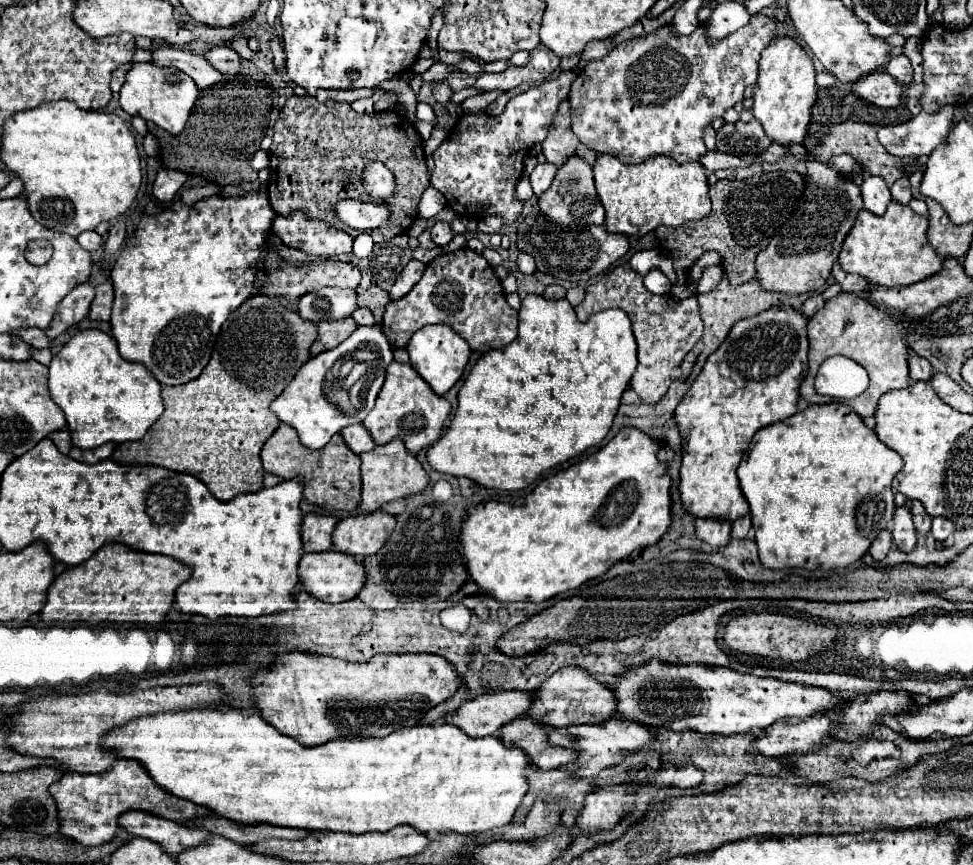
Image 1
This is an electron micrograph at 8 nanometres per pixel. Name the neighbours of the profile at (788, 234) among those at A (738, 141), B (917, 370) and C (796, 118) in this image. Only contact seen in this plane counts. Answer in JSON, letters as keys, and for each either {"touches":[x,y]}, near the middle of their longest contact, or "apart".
{"A":"apart","B":"apart","C":"apart"}

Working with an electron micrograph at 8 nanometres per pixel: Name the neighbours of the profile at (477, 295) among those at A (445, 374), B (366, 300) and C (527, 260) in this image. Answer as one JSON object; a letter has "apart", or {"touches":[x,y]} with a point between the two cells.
{"A":{"touches":[442,323]},"B":{"touches":[383,311]},"C":"apart"}

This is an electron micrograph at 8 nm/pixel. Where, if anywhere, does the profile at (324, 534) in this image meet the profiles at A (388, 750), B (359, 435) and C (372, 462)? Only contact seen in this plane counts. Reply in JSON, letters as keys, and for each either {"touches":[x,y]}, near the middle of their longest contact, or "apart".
{"A":"apart","B":"apart","C":"apart"}

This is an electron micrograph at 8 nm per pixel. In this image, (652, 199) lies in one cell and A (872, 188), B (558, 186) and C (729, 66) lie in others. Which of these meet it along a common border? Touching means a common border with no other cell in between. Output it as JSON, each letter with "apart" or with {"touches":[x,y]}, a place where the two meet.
{"A":"apart","B":{"touches":[598,196]},"C":{"touches":[647,158]}}

